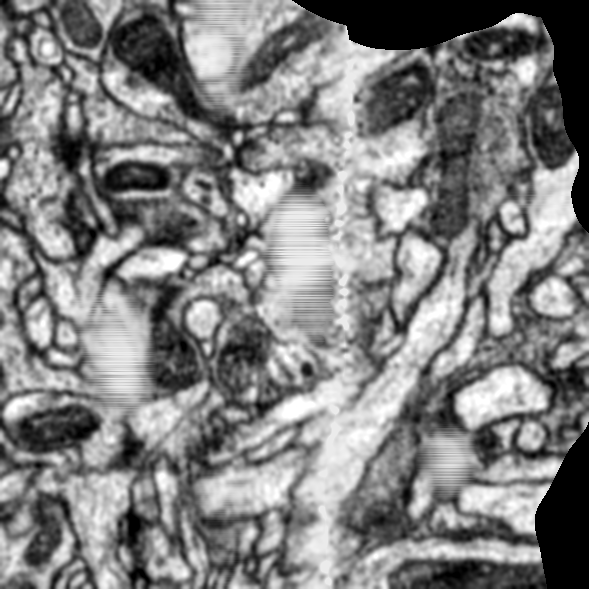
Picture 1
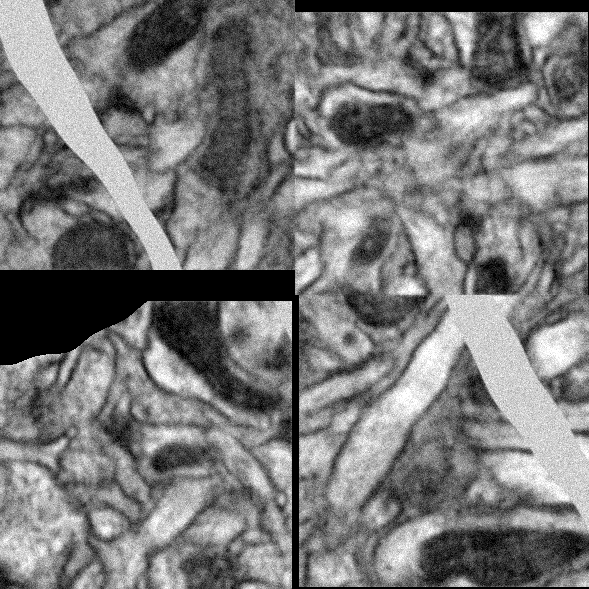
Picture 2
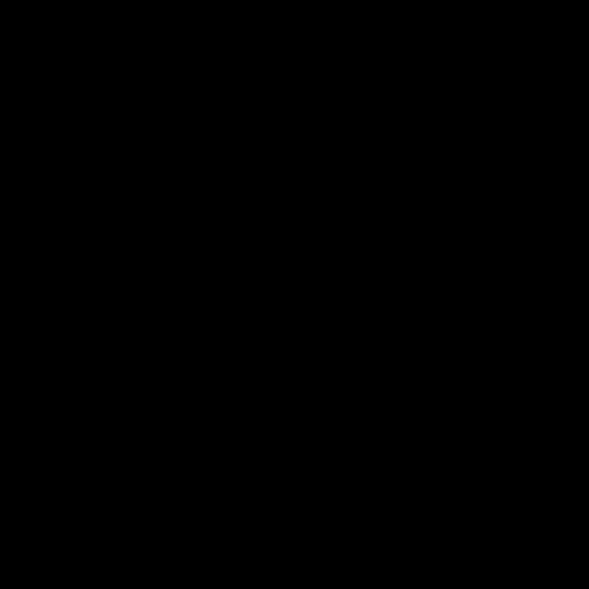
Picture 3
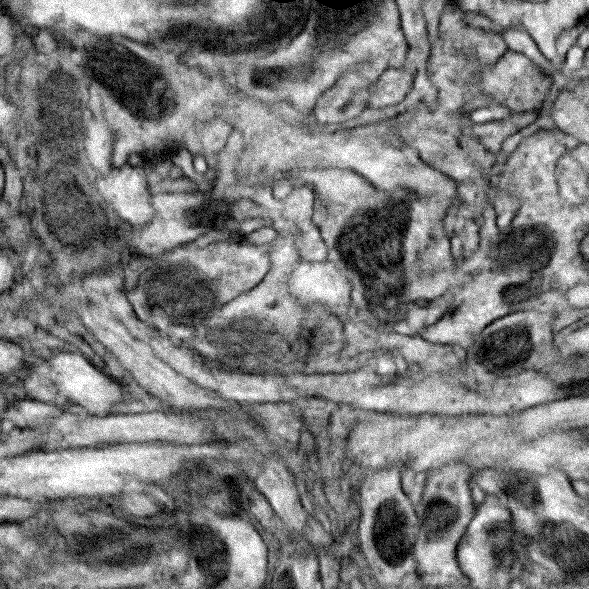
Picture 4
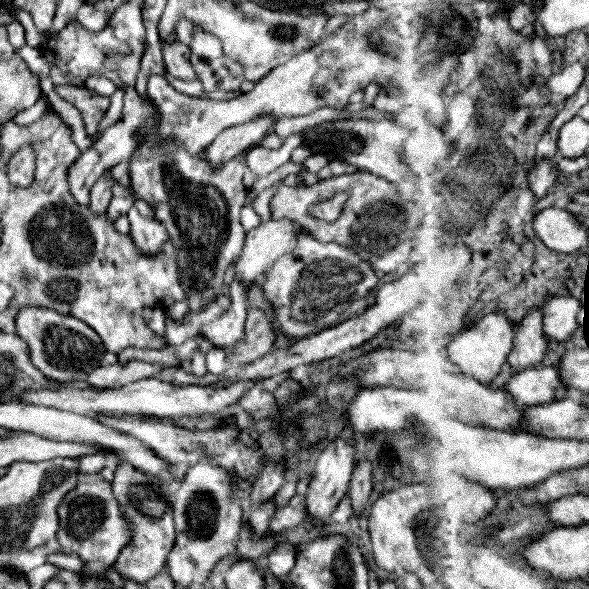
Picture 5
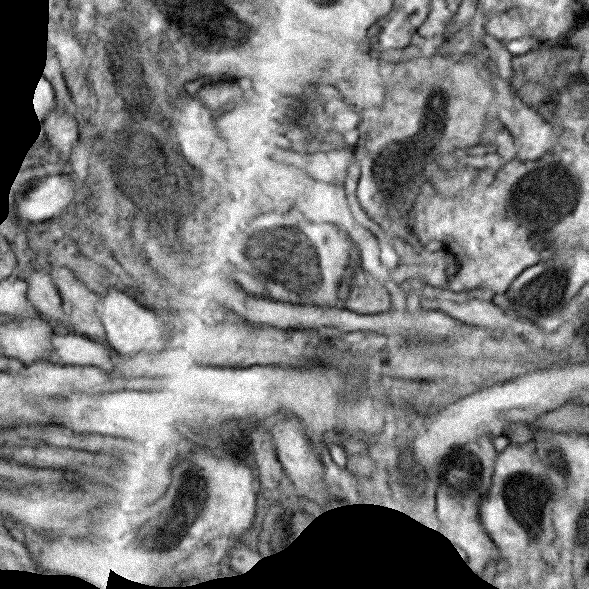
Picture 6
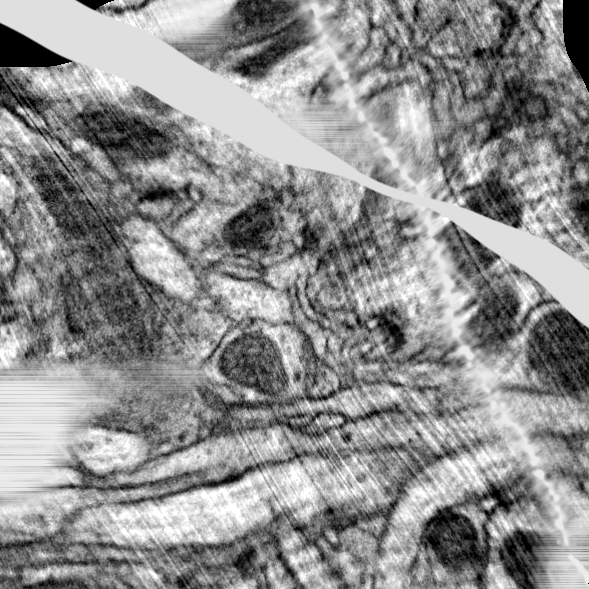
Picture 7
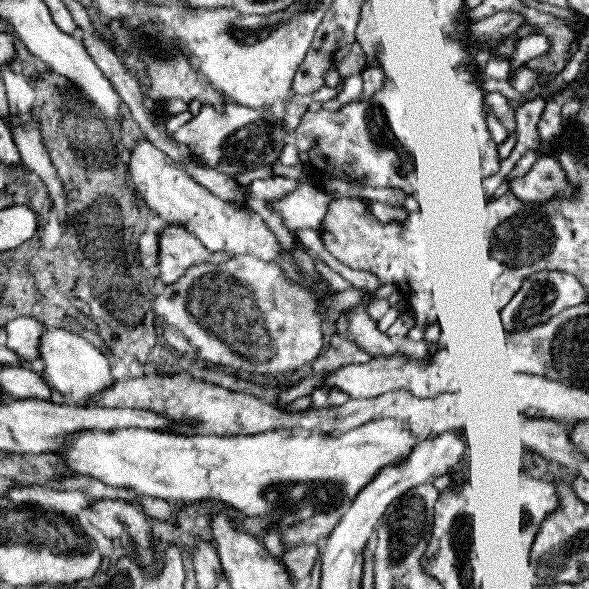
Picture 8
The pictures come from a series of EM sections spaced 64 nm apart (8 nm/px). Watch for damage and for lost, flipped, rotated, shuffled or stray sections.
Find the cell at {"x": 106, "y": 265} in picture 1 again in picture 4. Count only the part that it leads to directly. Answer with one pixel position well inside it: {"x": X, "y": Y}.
{"x": 148, "y": 101}

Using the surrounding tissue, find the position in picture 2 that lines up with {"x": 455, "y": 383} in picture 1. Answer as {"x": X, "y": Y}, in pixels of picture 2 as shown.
{"x": 537, "y": 325}

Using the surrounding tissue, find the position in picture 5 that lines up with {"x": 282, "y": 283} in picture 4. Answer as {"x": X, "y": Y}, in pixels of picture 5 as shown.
{"x": 285, "y": 237}

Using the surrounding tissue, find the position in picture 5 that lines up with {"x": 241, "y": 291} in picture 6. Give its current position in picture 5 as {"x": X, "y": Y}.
{"x": 369, "y": 313}

